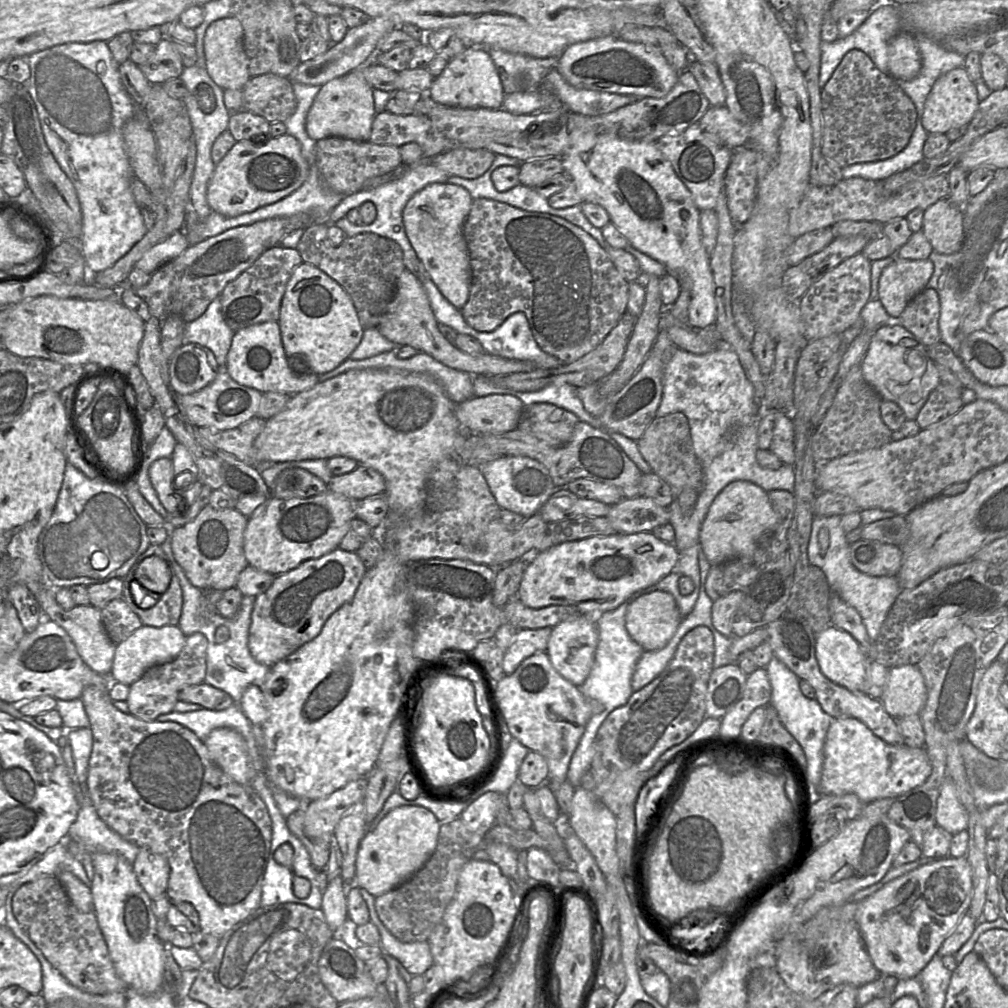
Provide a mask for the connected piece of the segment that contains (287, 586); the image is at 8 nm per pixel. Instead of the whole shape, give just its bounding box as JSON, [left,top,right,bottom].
[248,548,366,668]

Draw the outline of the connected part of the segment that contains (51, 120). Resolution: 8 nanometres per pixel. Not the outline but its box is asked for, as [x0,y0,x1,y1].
[26,40,150,274]

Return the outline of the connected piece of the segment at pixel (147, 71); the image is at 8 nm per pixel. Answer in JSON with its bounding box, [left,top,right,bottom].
[139,37,184,85]

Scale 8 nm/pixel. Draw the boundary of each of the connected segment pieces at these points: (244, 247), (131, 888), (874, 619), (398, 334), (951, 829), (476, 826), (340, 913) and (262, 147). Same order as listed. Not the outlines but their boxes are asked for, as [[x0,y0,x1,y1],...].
[[134,214,314,323],[90,853,165,995],[807,515,902,641],[376,269,535,375],[936,779,968,835],[459,792,499,836],[321,876,348,932],[207,133,309,217]]

